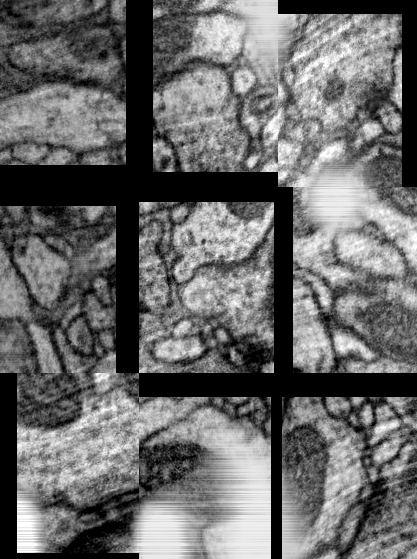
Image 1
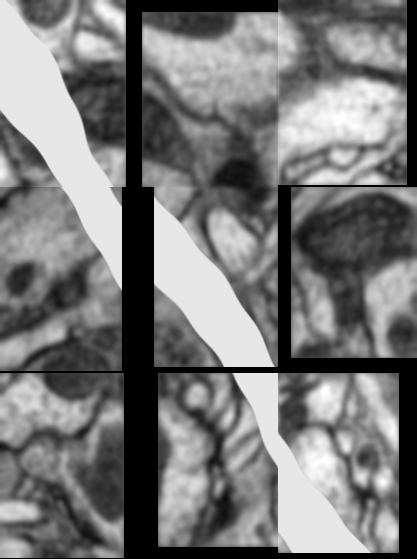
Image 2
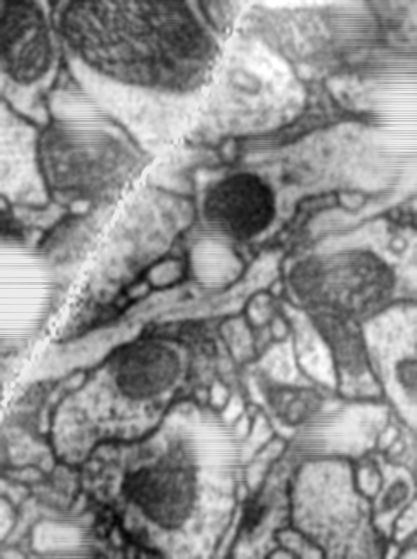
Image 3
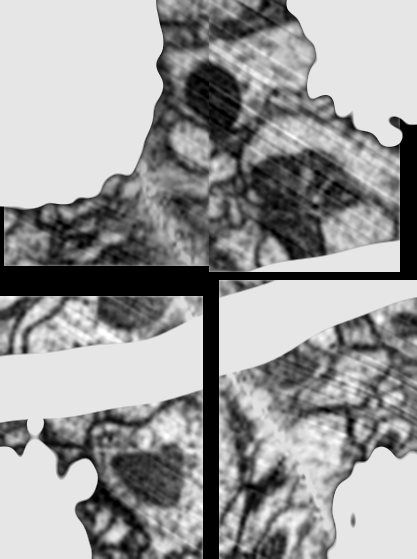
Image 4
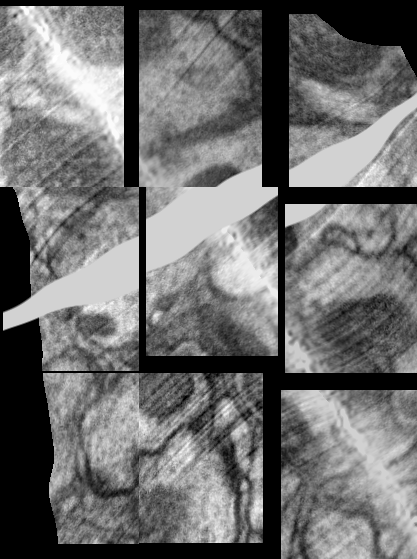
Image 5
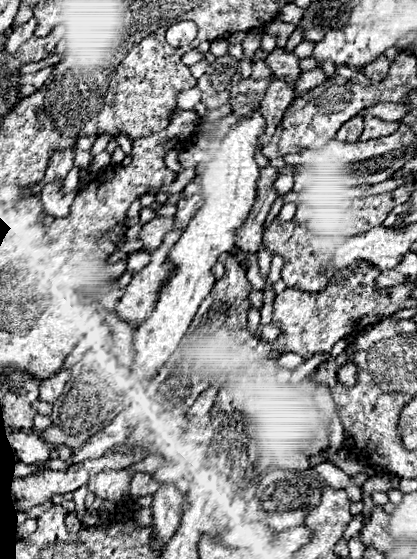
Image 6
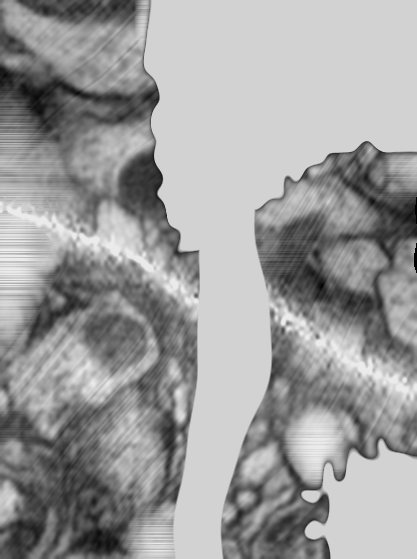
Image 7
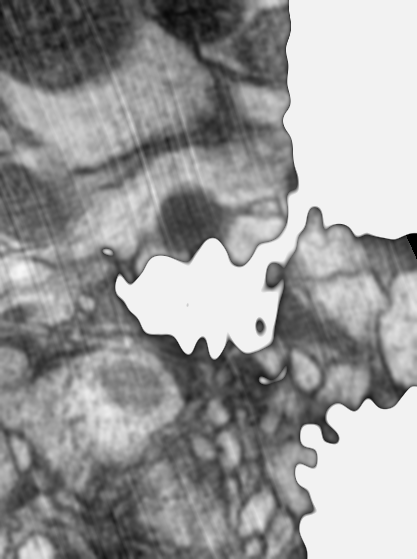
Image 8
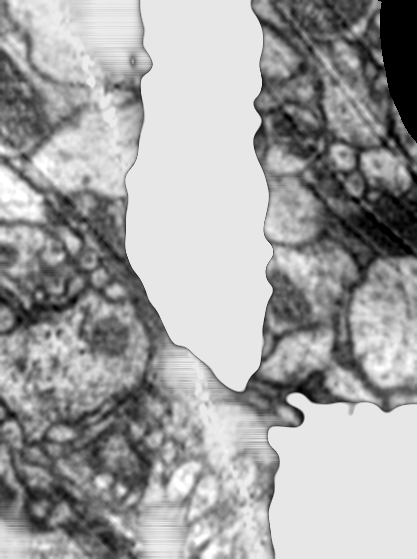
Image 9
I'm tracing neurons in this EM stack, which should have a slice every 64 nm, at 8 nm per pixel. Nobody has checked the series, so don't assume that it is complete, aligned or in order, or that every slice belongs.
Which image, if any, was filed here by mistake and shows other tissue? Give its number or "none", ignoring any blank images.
6

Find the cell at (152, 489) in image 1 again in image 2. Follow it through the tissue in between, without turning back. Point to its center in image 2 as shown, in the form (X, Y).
(398, 206)

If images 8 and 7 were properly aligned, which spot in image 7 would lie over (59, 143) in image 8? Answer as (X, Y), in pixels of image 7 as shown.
(42, 56)

